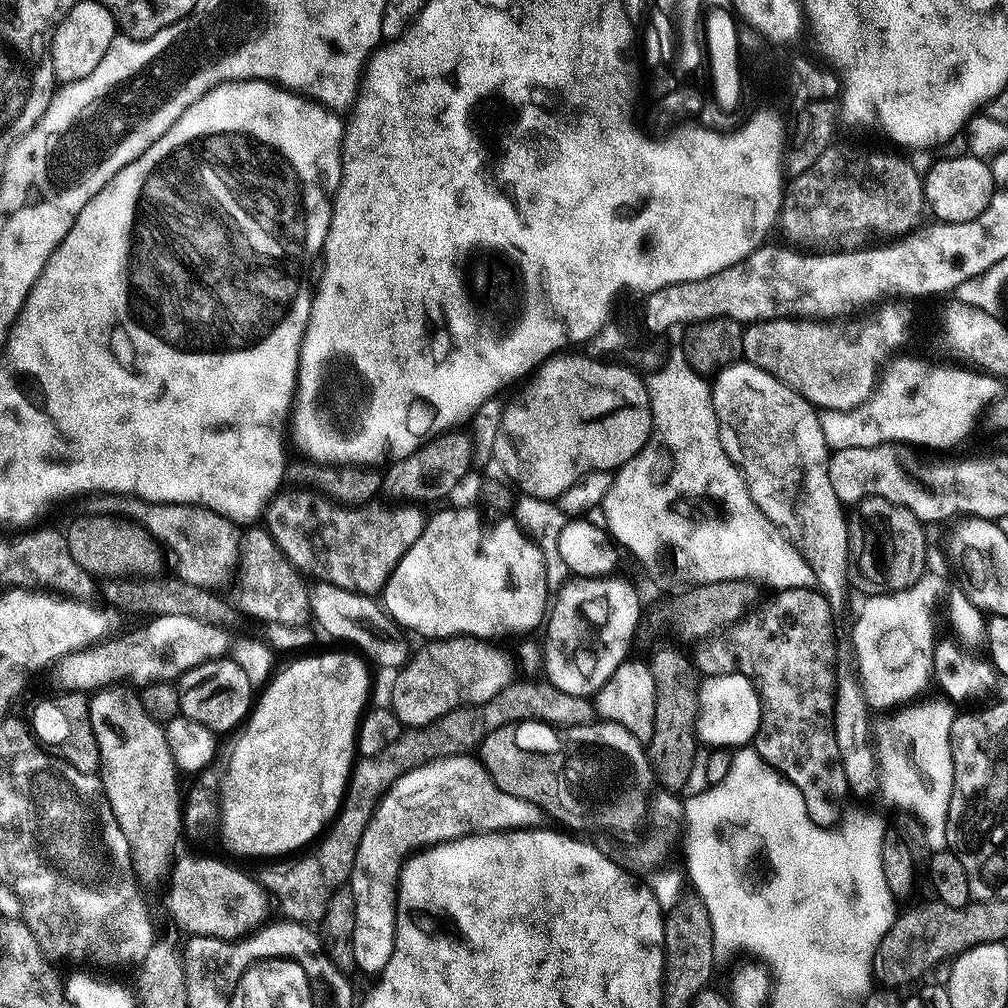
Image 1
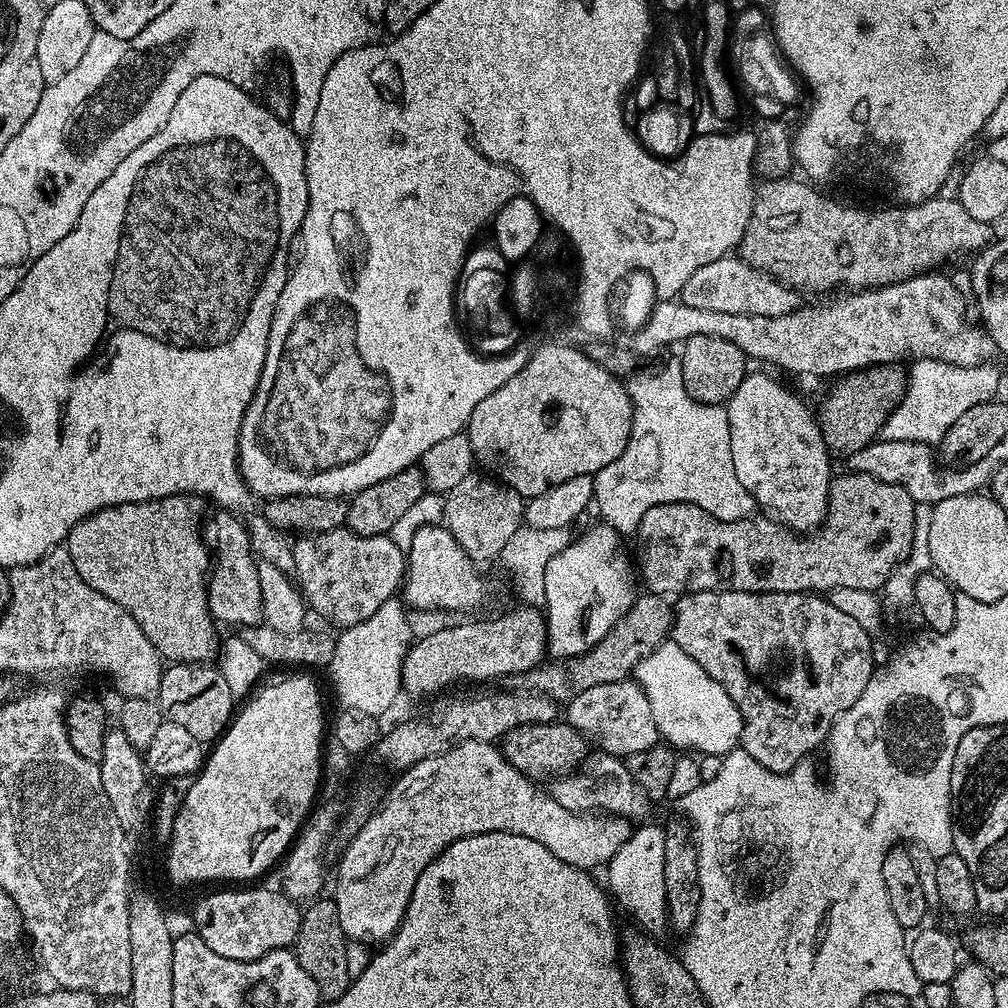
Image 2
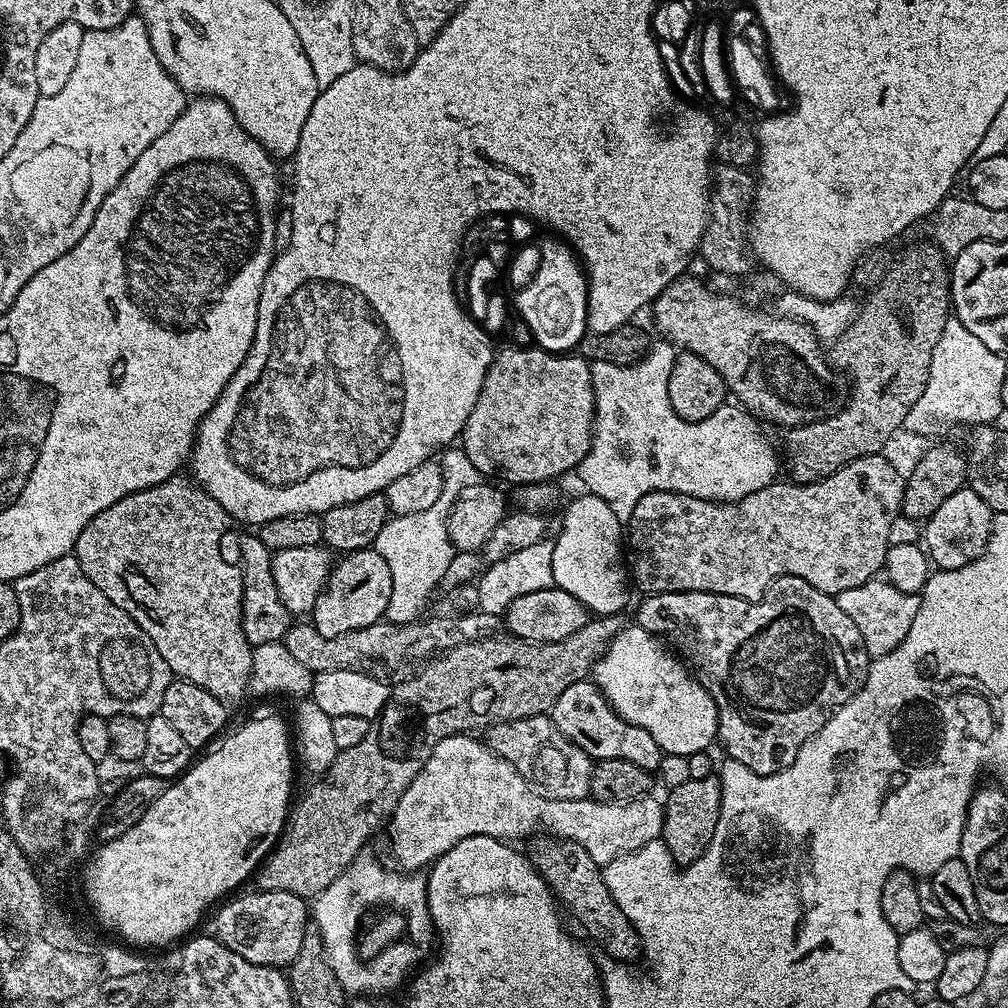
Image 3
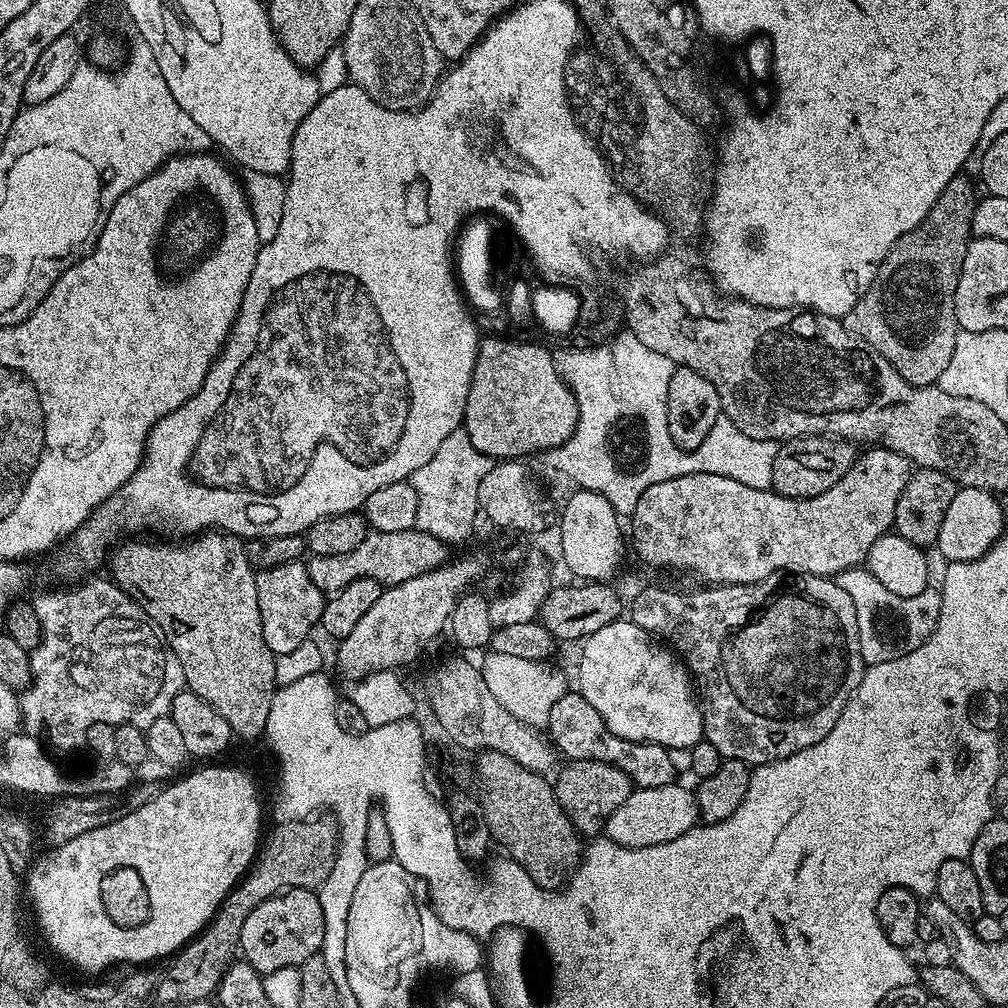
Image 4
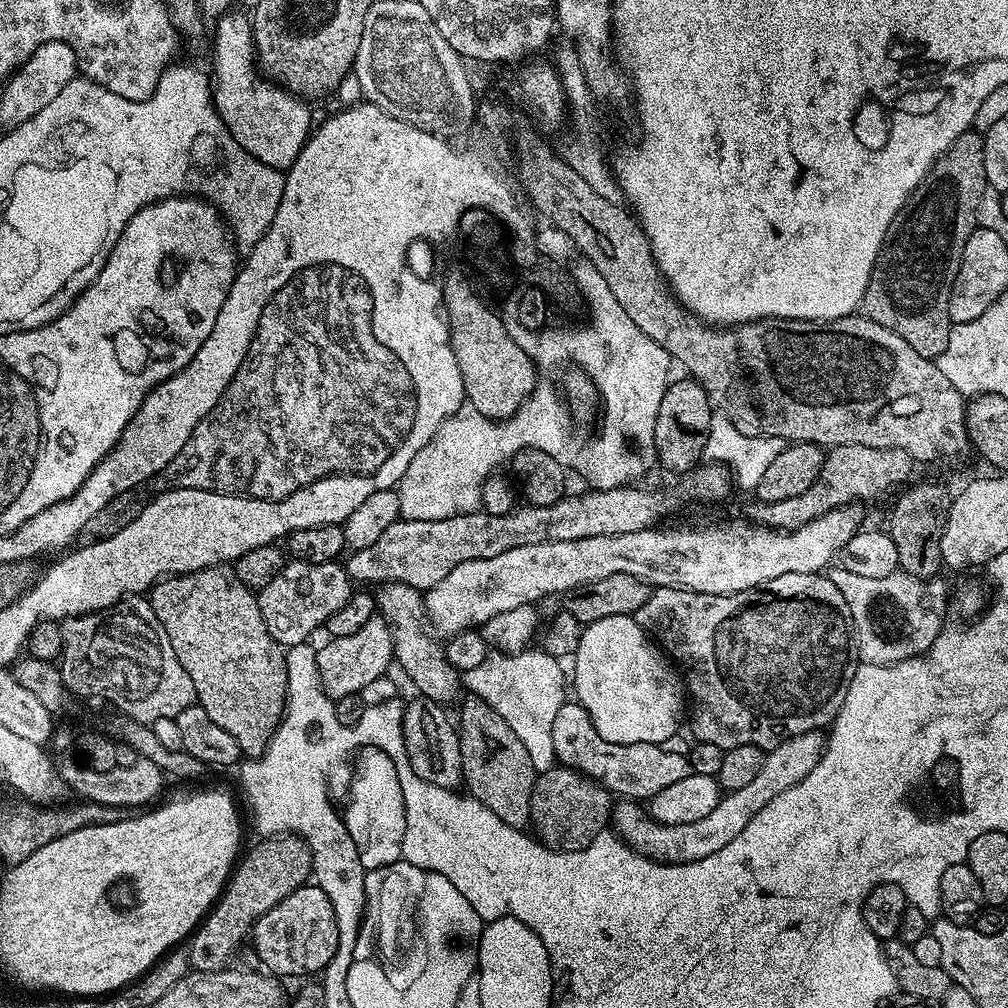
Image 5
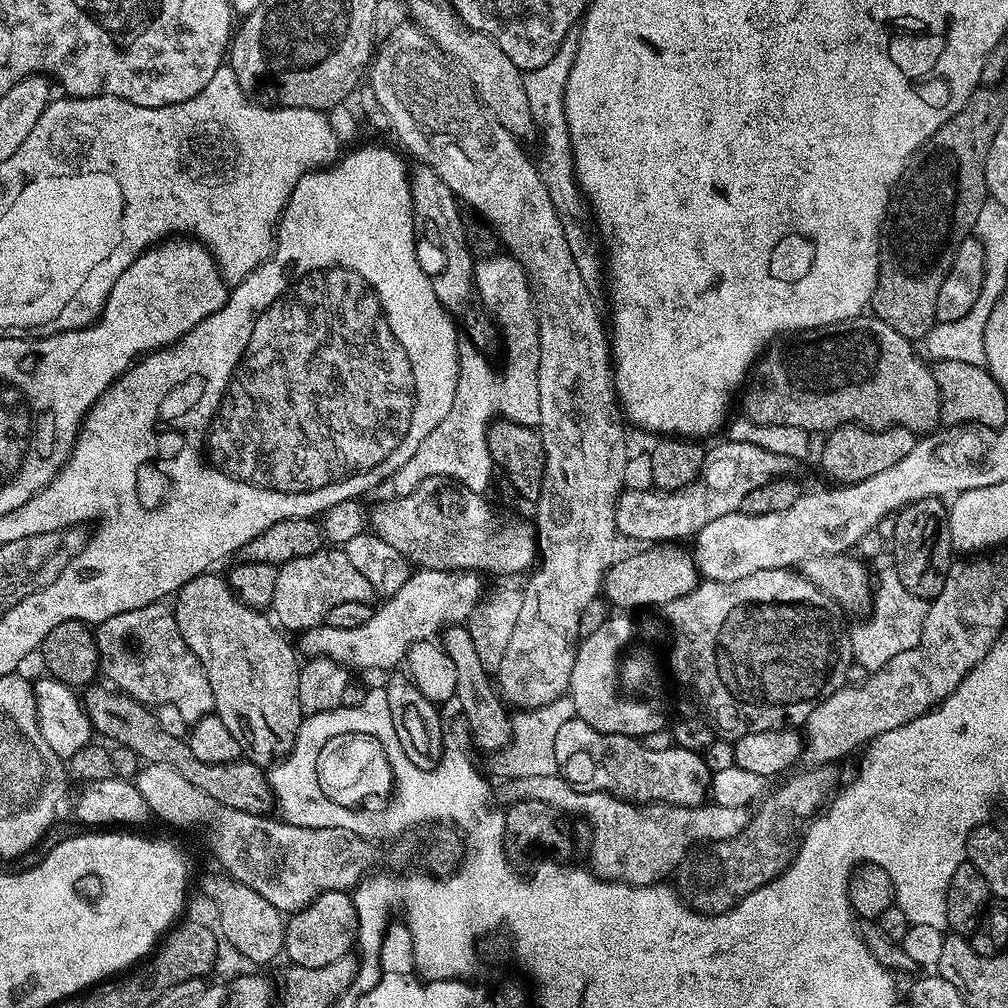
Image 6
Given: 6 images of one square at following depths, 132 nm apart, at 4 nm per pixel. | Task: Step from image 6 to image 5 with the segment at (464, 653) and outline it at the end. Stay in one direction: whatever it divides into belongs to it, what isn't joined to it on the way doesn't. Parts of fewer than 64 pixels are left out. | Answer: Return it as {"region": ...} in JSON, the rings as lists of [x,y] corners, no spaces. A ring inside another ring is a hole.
{"region":[[[467,695],[460,708],[460,724],[458,720],[458,731],[460,734],[459,754],[462,757],[461,781],[467,793],[482,802],[483,805],[494,814],[498,815],[507,825],[512,828],[521,829],[531,821],[530,798],[532,787],[536,781],[538,770],[531,765],[530,756],[526,747],[522,744],[516,734],[510,730],[510,726],[504,722],[500,714],[496,714],[488,704],[475,695]]]}

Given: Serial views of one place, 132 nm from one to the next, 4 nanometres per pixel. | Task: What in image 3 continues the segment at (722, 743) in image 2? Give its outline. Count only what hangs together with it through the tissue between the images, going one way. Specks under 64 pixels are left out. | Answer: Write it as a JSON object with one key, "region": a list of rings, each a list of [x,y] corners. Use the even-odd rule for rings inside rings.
{"region":[[[621,627],[596,661],[594,682],[600,692],[619,716],[634,726],[642,726],[658,742],[661,752],[688,757],[695,752],[709,751],[711,744],[718,740],[714,698],[700,685],[689,665],[669,651],[665,641],[642,627],[631,627]]]}

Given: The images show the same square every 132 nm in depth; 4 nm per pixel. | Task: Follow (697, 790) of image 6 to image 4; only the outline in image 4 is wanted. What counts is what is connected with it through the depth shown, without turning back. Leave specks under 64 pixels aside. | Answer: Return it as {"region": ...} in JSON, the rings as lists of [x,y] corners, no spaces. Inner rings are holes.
{"region":[[[568,690],[558,702],[551,707],[549,722],[546,727],[547,735],[554,745],[555,751],[569,761],[593,760],[606,762],[610,766],[618,766],[631,778],[636,788],[661,788],[673,783],[677,779],[677,772],[670,762],[668,749],[660,744],[634,742],[626,738],[618,738],[618,734],[611,732],[606,722],[586,702],[586,698],[579,690]]]}

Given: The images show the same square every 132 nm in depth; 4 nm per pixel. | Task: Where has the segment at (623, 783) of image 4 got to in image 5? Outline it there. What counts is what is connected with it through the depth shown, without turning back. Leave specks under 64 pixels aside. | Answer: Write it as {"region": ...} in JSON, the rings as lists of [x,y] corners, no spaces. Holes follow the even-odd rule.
{"region":[[[555,766],[537,775],[529,806],[530,824],[536,827],[535,835],[540,843],[559,852],[573,852],[590,846],[590,842],[609,827],[614,800],[608,789],[584,773],[575,768]]]}

